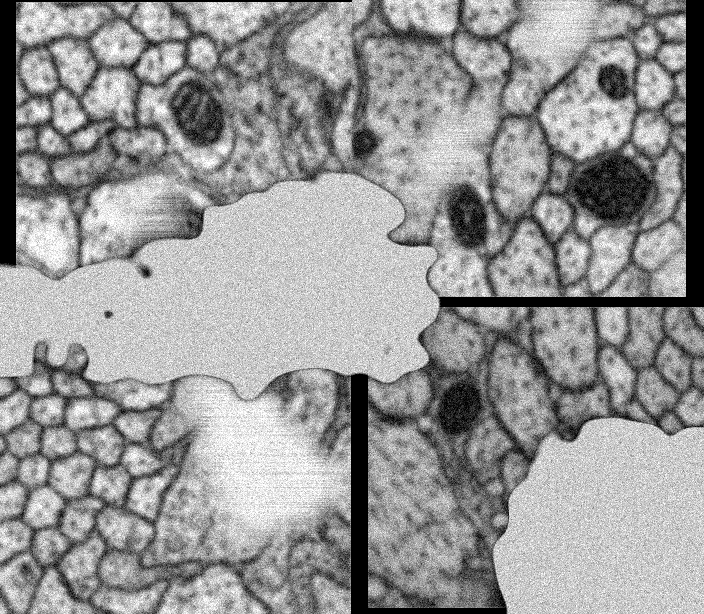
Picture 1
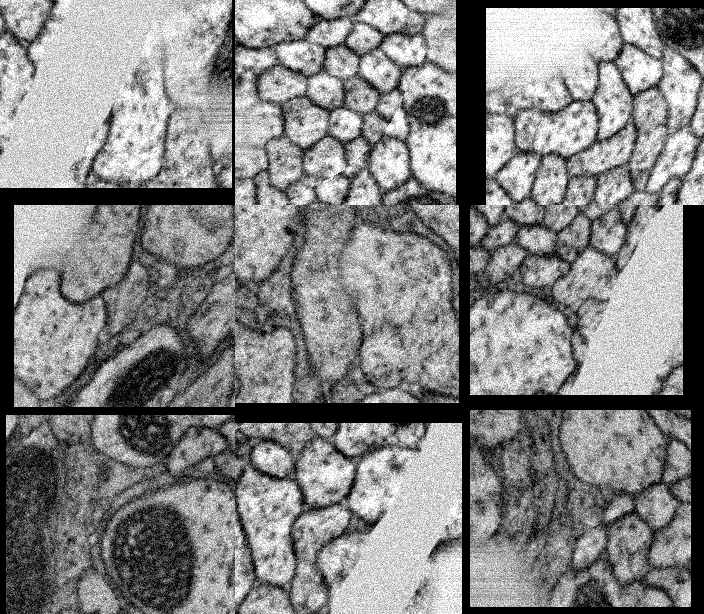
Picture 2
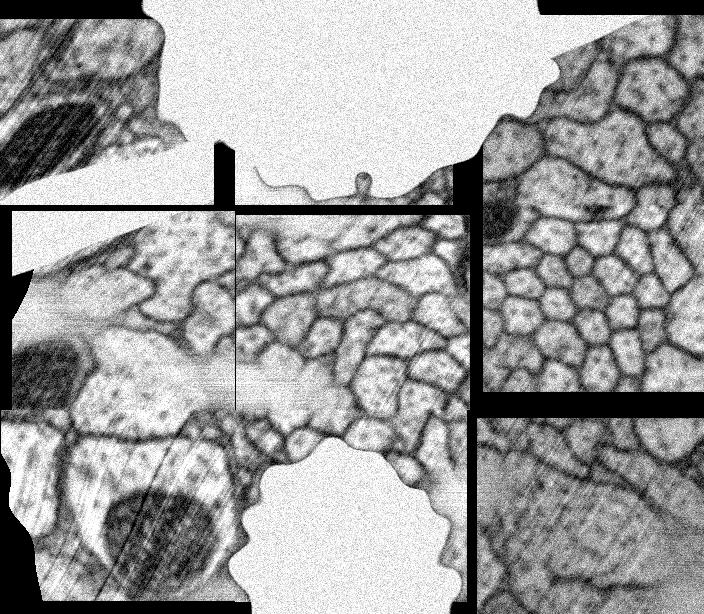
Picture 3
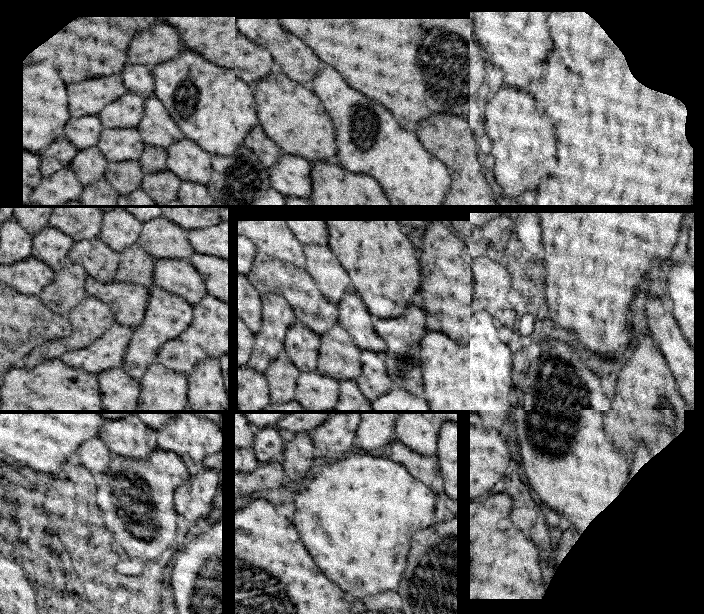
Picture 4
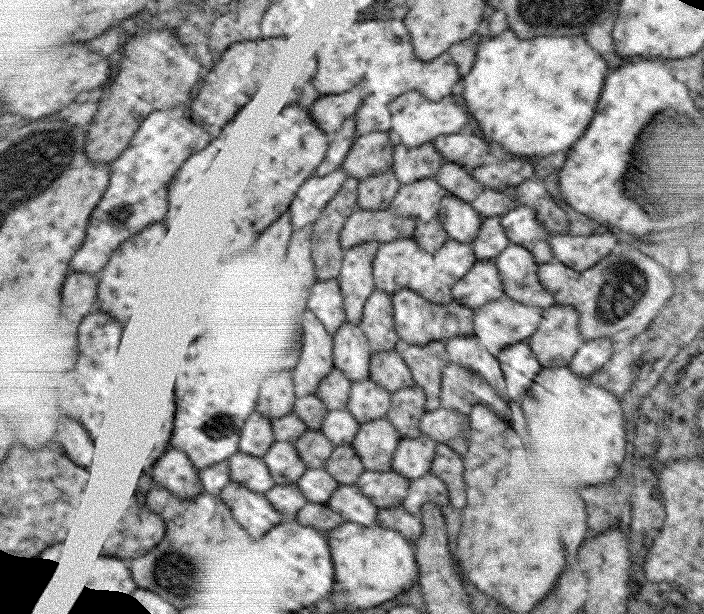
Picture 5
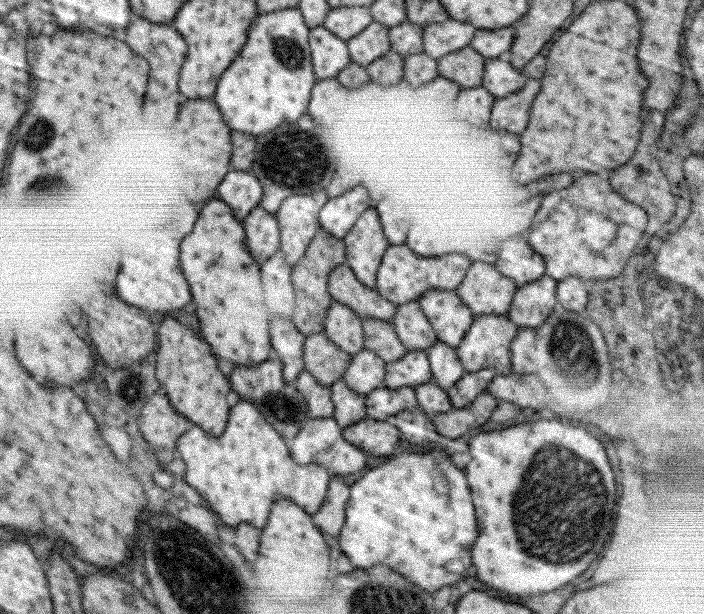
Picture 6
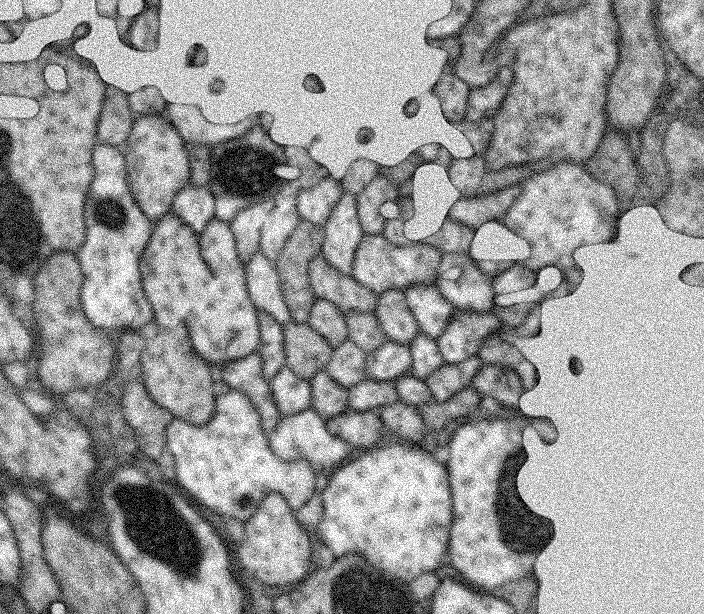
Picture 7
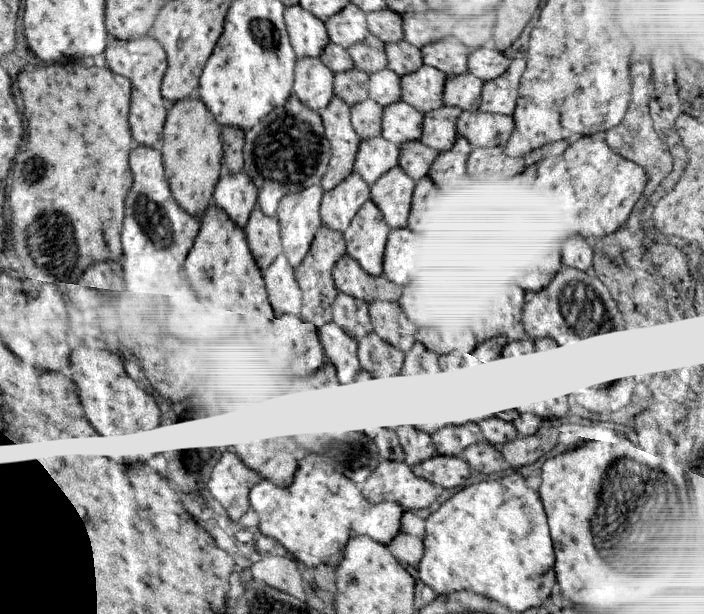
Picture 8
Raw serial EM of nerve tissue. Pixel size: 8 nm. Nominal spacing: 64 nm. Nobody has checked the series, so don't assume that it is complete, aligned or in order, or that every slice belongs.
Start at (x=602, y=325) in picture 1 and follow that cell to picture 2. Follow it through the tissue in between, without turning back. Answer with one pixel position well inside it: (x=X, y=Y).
(x=676, y=159)

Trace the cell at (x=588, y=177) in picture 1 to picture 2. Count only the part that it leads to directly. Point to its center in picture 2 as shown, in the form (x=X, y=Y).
(x=696, y=26)

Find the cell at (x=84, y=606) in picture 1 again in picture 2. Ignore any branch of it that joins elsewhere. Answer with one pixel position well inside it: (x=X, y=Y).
(x=541, y=88)

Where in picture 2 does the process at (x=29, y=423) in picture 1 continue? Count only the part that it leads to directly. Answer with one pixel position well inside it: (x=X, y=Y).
(x=361, y=97)

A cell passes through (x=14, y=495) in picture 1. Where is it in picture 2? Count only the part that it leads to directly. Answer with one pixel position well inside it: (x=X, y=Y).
(x=331, y=188)

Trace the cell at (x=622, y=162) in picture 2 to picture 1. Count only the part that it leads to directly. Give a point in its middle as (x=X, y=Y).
(x=678, y=325)

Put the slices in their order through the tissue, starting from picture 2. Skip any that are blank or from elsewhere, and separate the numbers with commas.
2, 5, 7, 3, 4, 6, 8, 1

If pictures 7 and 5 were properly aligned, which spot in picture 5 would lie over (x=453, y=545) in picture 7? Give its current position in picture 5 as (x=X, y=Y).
(x=611, y=91)

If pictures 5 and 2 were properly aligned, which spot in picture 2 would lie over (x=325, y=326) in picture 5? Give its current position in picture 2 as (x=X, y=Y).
(x=634, y=45)

